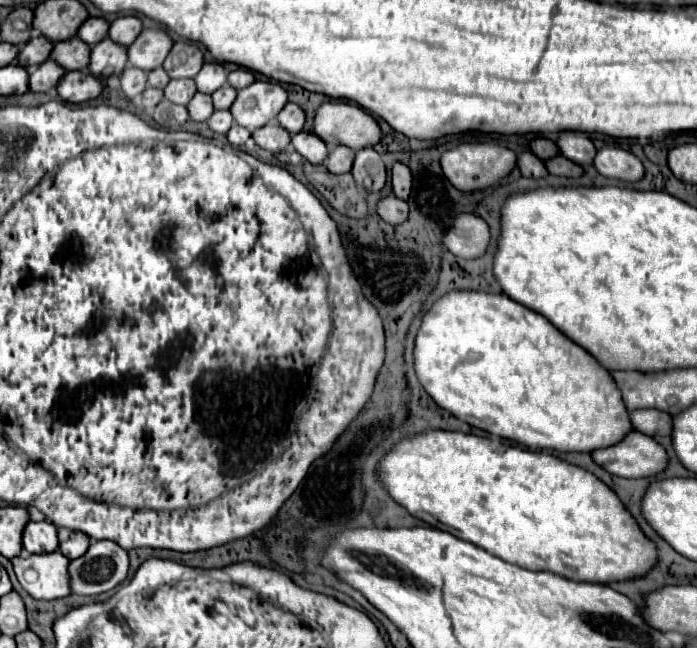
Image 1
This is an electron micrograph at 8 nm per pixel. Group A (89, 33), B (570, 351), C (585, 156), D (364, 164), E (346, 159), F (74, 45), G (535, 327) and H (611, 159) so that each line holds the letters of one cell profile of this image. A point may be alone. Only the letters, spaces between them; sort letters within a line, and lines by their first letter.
A
B G
C
D
E
F
H

